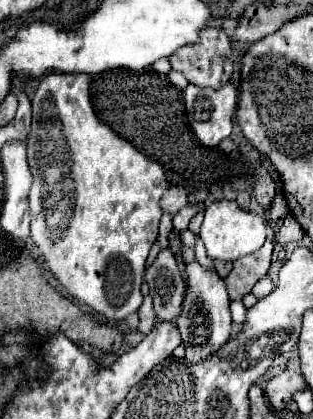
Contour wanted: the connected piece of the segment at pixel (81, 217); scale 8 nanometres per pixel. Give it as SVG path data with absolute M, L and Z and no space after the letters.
M61 72L45 74L31 104L33 104L33 124L31 124L31 132L29 132L29 166L33 170L33 186L29 192L31 238L33 238L35 246L39 248L41 258L45 260L47 268L77 300L89 304L93 310L105 314L107 318L115 318L115 320L127 318L131 312L139 310L139 306L143 302L141 282L143 282L145 260L147 260L147 254L157 238L157 228L159 228L159 220L161 220L161 196L165 194L169 180L157 162L143 156L129 140L117 136L109 126L105 126L97 118L97 114L93 110L93 102L91 102L91 78L87 74L61 74Z

